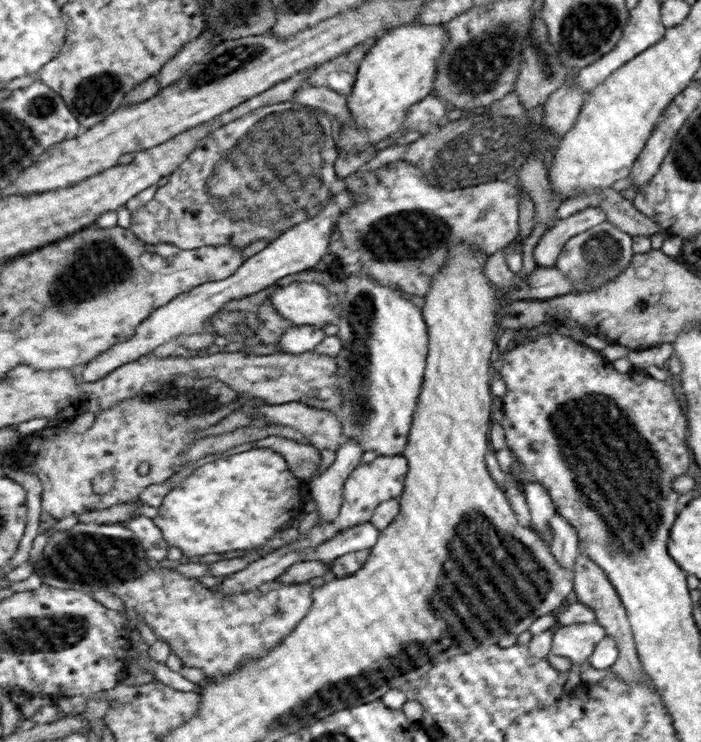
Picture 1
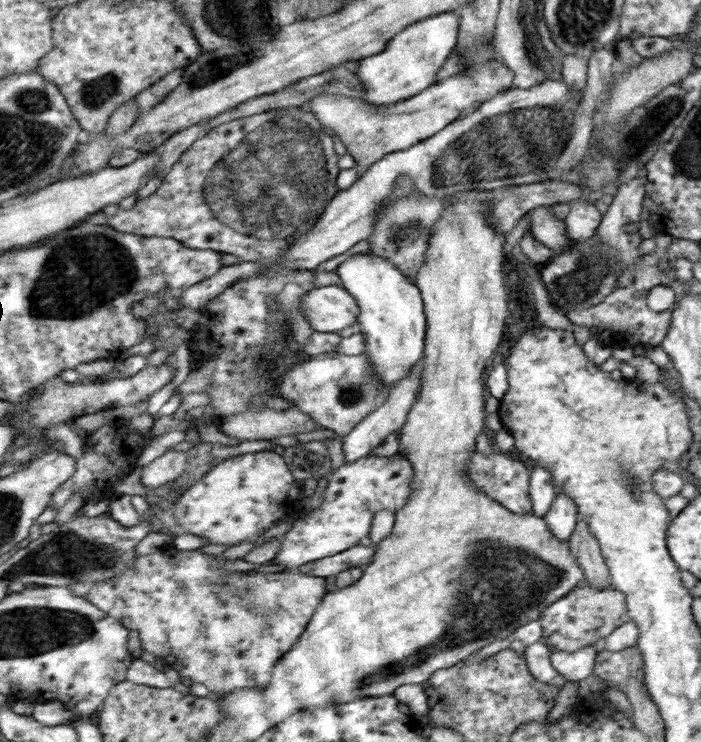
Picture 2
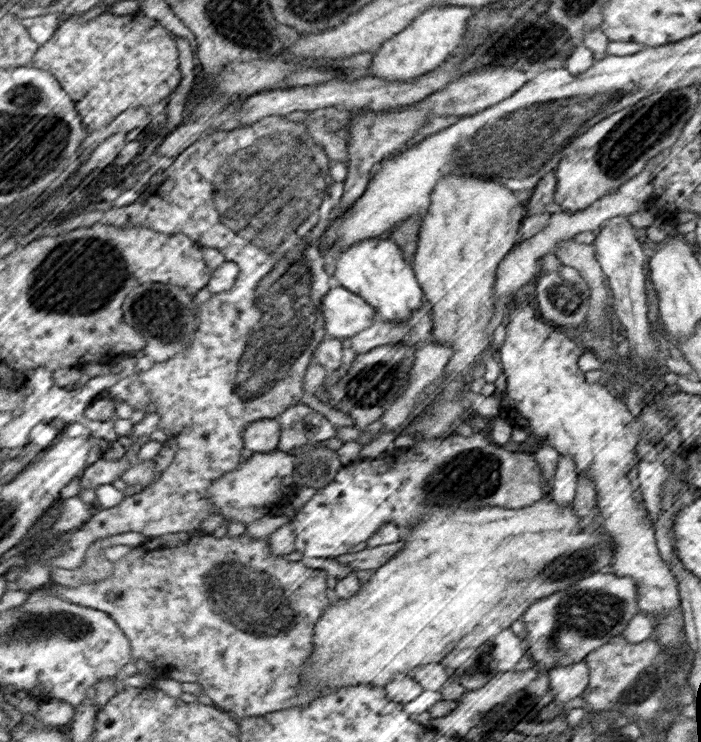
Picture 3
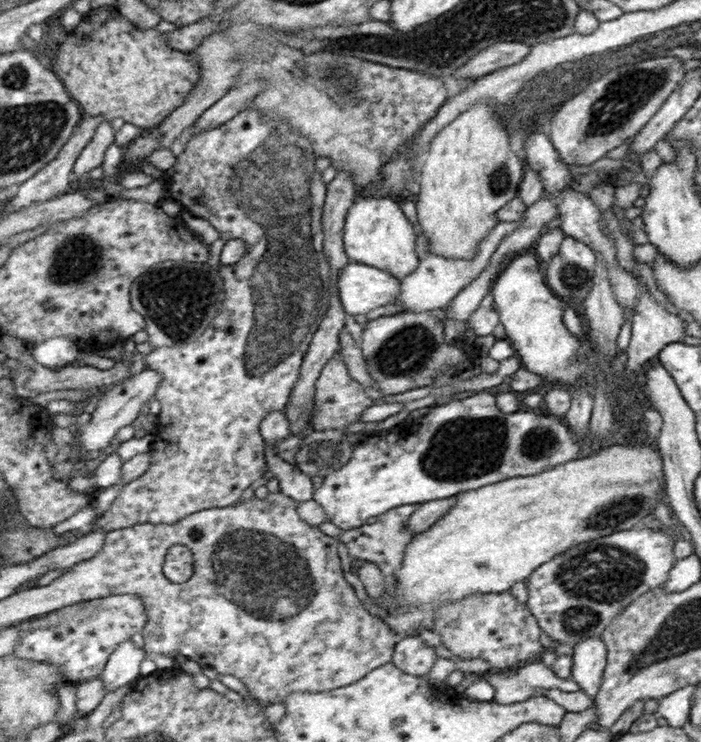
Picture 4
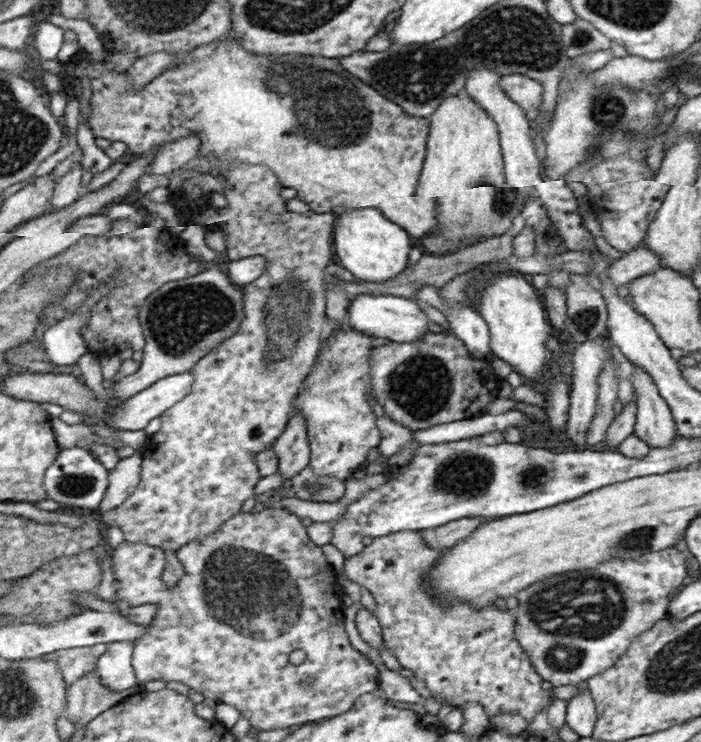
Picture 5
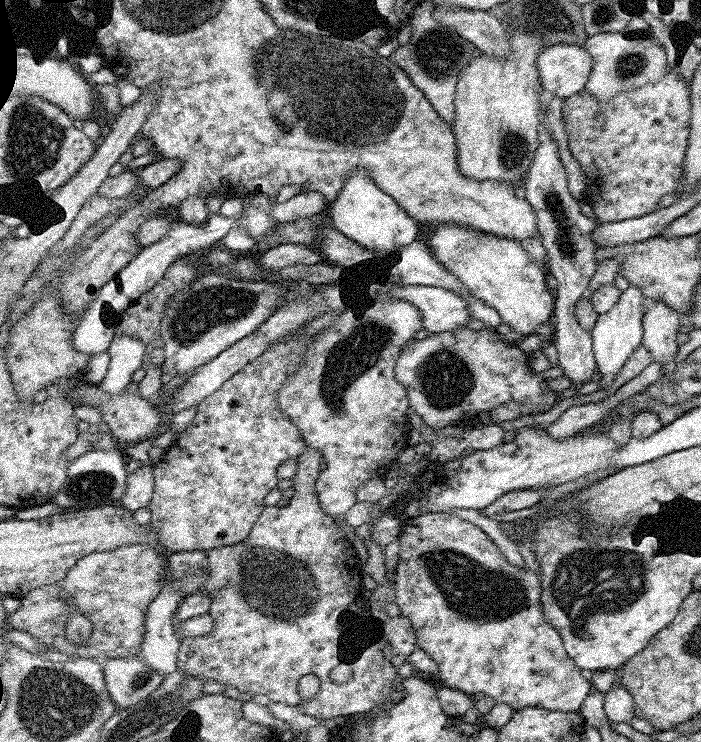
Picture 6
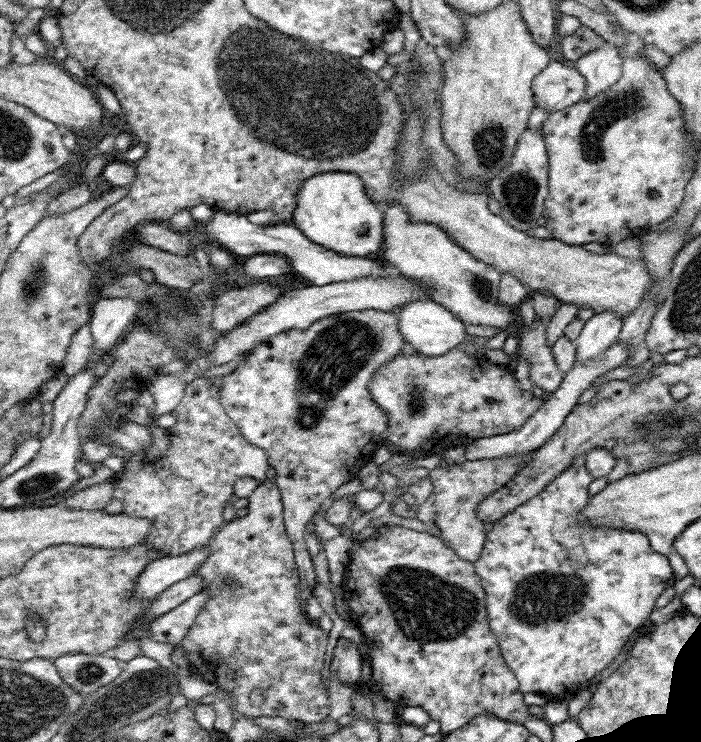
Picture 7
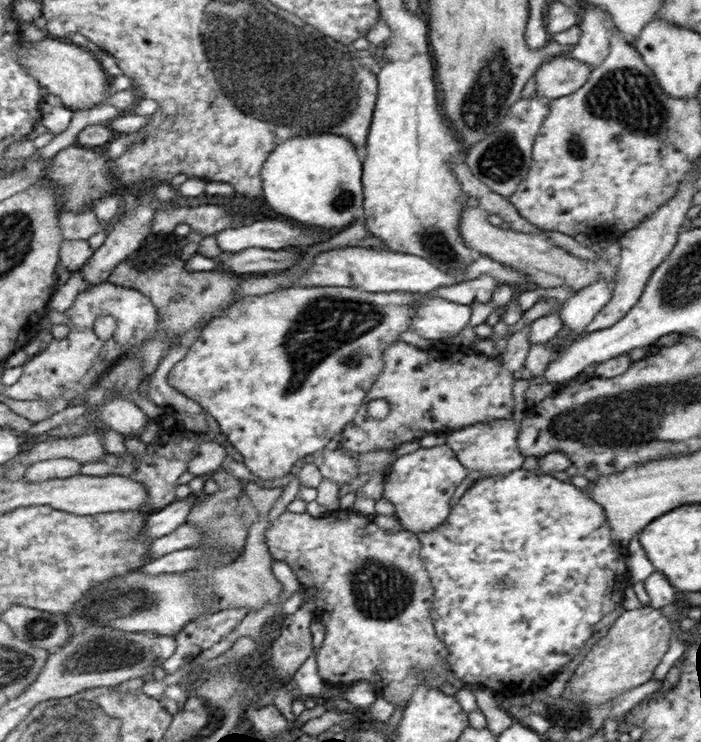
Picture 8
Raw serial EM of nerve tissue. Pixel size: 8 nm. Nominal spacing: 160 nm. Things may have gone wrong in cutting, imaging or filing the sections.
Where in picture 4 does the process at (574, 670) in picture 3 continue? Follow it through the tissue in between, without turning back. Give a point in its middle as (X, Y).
(590, 658)

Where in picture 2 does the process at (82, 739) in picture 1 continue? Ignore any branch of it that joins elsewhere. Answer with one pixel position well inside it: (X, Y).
(27, 731)

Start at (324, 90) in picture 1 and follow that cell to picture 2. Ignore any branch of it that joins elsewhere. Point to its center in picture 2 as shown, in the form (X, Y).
(368, 133)

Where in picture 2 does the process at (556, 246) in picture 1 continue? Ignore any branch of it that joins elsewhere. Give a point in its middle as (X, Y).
(585, 218)

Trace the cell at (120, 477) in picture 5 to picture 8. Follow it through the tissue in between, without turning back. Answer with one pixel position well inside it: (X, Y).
(58, 468)

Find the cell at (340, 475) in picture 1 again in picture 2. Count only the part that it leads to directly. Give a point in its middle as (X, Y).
(390, 417)

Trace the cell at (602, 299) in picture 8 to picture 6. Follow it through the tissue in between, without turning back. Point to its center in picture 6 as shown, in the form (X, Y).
(618, 334)

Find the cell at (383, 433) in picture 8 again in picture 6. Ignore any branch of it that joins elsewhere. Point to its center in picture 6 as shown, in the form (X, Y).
(452, 376)

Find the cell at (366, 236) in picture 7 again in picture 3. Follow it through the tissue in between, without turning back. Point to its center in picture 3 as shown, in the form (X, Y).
(379, 271)

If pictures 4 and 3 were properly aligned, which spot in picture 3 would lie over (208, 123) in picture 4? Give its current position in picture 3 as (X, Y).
(209, 143)

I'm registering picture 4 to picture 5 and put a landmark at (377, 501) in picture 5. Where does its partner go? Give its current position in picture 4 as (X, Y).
(380, 475)

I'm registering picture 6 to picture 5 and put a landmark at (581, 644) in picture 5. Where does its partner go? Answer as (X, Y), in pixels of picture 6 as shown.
(615, 622)

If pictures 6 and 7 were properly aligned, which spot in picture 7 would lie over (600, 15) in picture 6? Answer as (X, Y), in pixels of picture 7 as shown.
(586, 38)

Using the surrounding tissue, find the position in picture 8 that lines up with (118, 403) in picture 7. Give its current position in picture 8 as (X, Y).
(90, 367)

